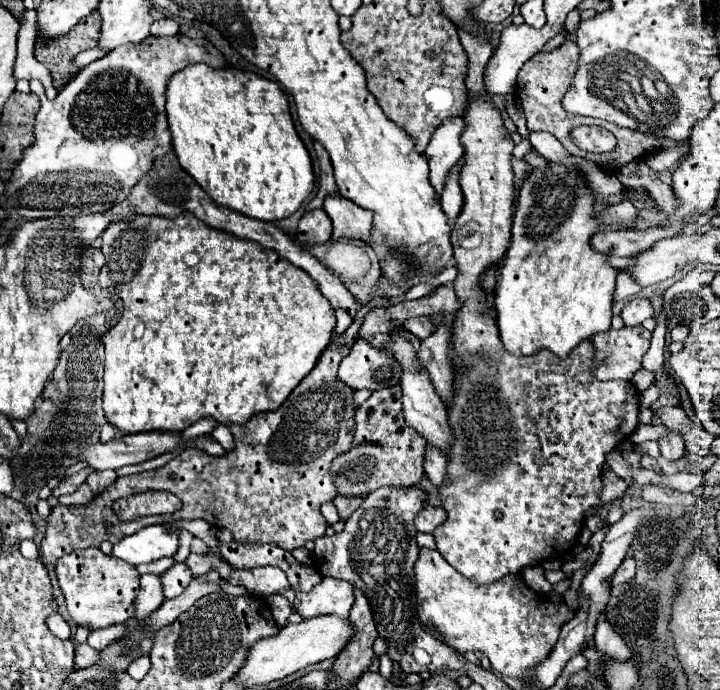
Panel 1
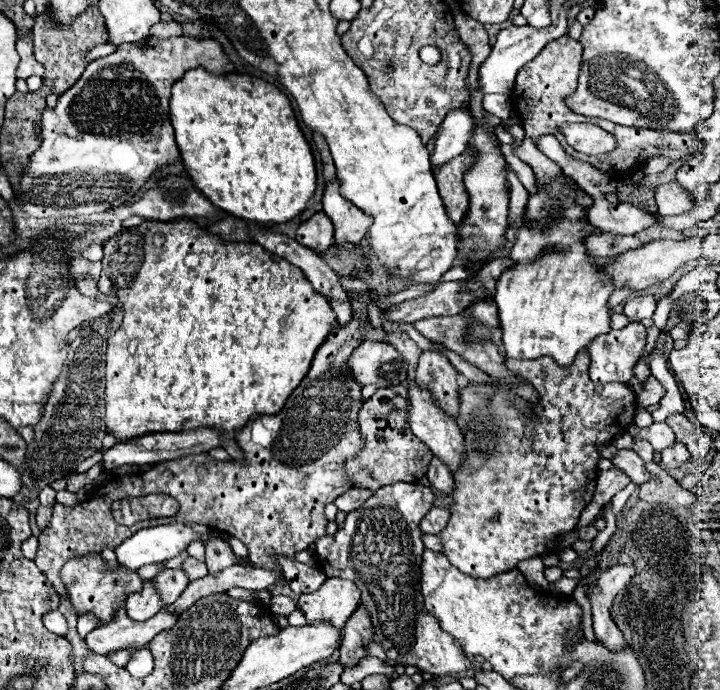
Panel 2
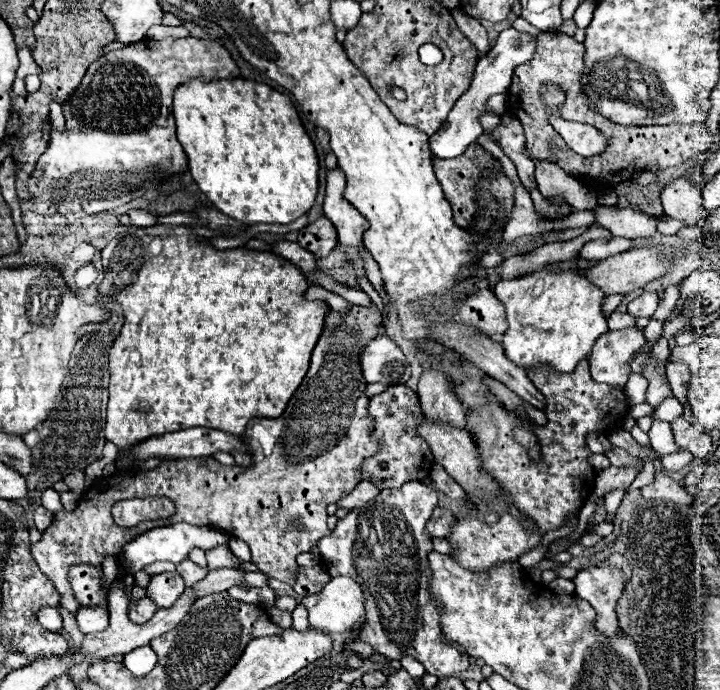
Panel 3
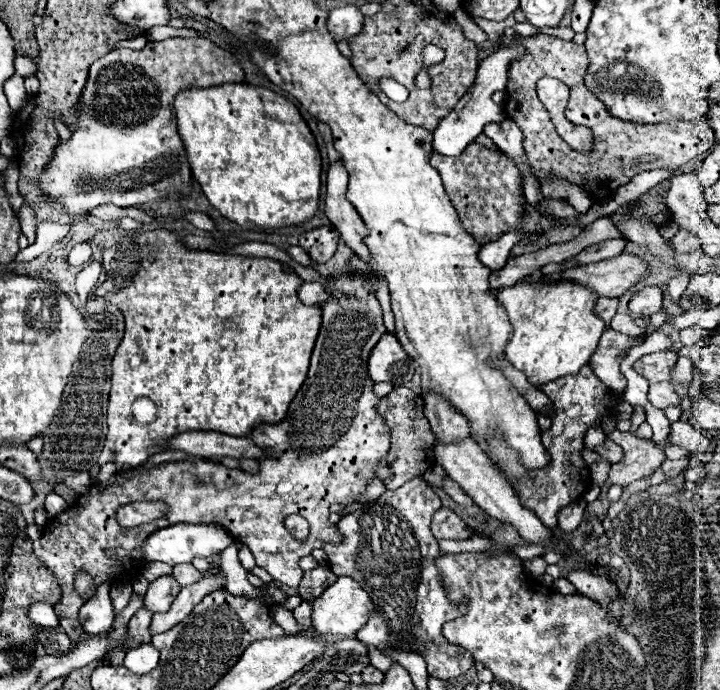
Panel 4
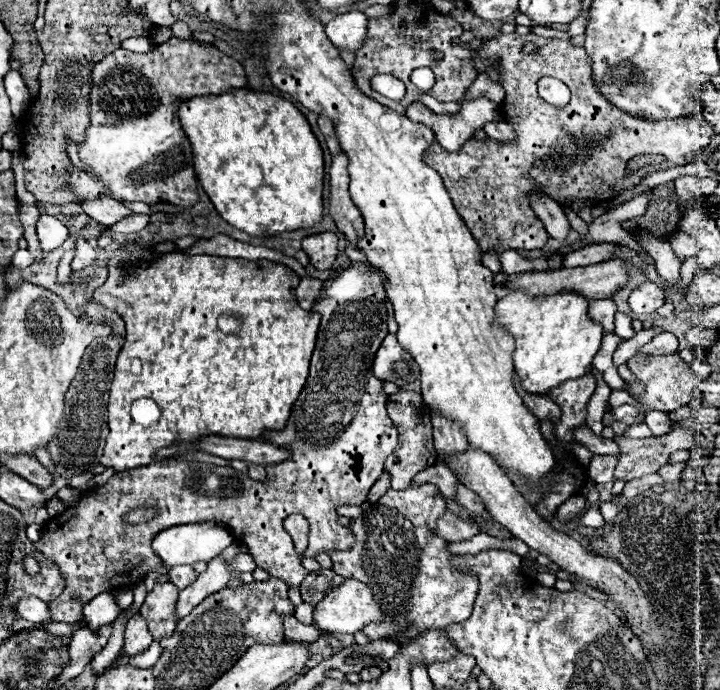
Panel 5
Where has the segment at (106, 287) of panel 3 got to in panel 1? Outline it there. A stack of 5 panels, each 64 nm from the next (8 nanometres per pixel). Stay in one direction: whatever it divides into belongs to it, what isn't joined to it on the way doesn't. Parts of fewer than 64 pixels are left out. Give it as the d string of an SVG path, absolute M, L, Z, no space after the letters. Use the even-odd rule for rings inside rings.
M184 212L176 218L162 218L162 216L144 216L134 214L126 220L112 222L108 230L102 234L102 254L106 256L106 264L100 272L100 286L106 286L114 294L118 294L124 300L124 314L116 326L112 326L104 336L104 412L110 424L114 424L122 434L138 434L148 430L174 430L180 432L188 428L190 424L198 422L200 418L212 416L218 420L218 424L242 424L248 422L258 412L272 412L278 406L284 404L288 394L302 382L304 376L316 366L320 354L330 344L332 332L336 328L336 314L330 302L320 294L314 280L300 268L292 266L286 258L276 254L274 250L268 250L252 240L234 238L228 232L218 232L192 216L190 212ZM184 256L200 260L196 266L186 266Z

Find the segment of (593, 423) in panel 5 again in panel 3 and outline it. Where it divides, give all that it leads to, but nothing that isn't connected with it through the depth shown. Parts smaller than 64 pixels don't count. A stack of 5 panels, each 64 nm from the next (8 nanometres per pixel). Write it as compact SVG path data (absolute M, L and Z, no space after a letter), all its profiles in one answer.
M588 438L588 448L594 452L594 454L606 454L612 450L612 444L608 442L608 438Z

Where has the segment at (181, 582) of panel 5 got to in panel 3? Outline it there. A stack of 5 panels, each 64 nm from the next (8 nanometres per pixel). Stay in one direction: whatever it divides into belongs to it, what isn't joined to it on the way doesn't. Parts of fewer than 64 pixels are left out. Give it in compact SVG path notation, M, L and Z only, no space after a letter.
M182 560L178 566L176 566L176 572L180 572L182 574L182 578L184 578L184 582L186 582L186 586L192 586L192 582L198 582L200 578L204 578L206 576L206 568L200 568L200 566L196 566L192 560Z

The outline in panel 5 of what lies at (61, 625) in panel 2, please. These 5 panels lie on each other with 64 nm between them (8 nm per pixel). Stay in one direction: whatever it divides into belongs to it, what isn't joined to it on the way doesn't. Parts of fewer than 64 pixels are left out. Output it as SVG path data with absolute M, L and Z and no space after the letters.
M38 598L20 600L20 606L16 606L16 614L20 614L20 618L34 622L34 624L46 624L52 620L48 604L38 600Z

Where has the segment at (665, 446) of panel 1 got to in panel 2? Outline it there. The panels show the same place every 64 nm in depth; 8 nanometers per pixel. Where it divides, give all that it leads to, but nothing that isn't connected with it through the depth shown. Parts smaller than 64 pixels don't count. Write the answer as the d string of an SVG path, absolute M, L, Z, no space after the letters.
M674 442L670 448L662 450L662 462L666 468L678 468L690 460L690 454L682 442Z

